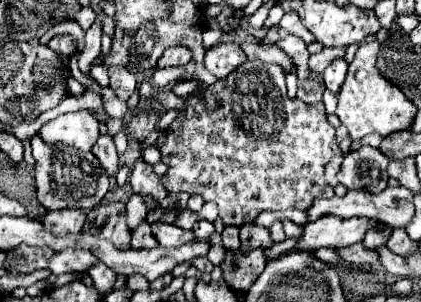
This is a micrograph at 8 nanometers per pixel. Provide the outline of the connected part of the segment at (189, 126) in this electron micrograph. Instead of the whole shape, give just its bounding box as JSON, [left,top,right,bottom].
[150,61,340,225]

